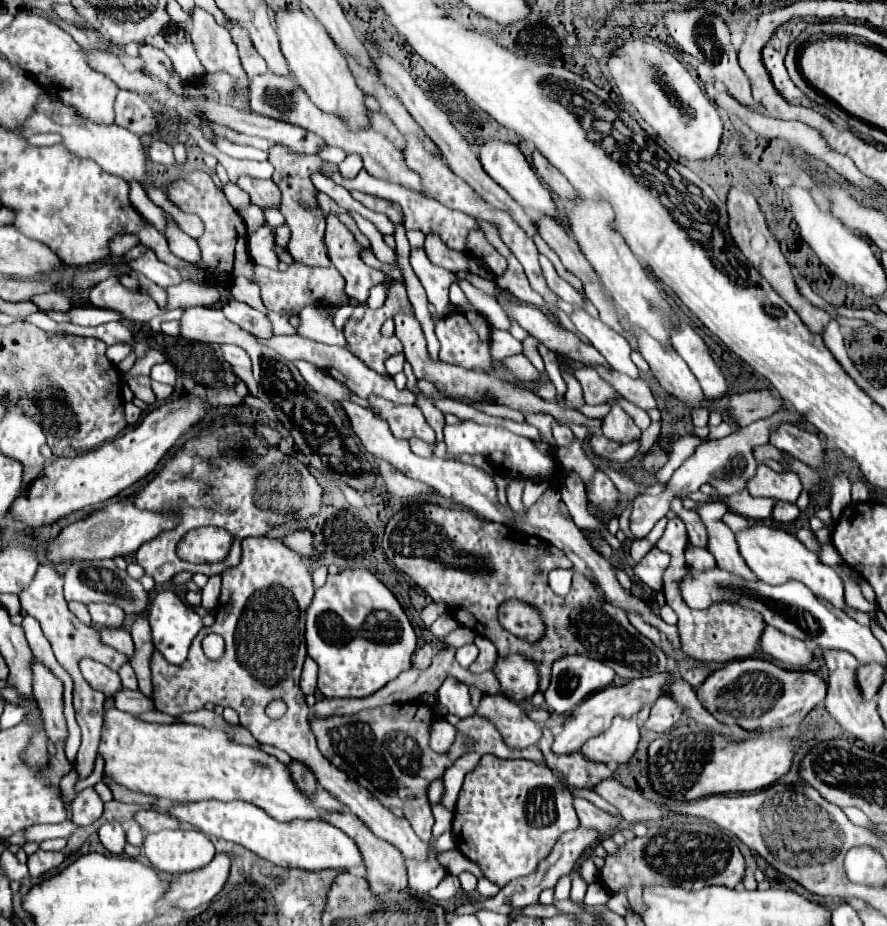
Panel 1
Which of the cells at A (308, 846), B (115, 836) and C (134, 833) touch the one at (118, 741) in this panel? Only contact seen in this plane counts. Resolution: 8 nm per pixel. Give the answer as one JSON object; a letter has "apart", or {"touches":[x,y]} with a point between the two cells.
{"A":{"touches":[245,802]},"B":"apart","C":"apart"}

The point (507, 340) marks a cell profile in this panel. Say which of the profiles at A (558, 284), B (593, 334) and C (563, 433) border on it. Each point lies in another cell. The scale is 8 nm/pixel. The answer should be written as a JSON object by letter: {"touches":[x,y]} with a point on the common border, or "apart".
{"A":"apart","B":"apart","C":"apart"}

